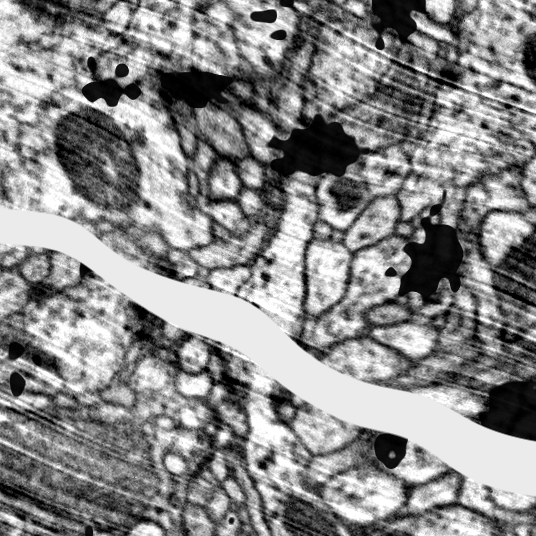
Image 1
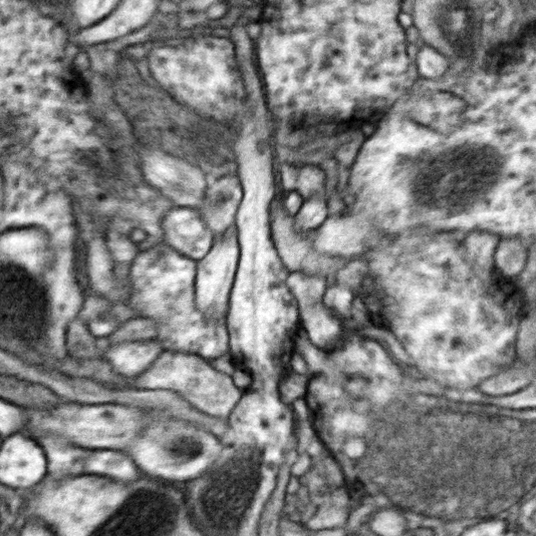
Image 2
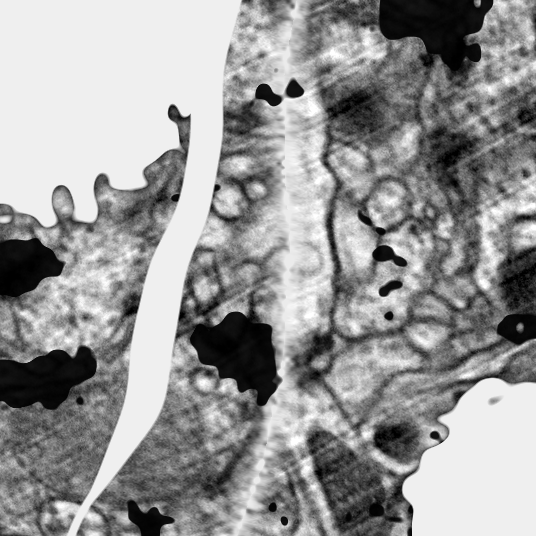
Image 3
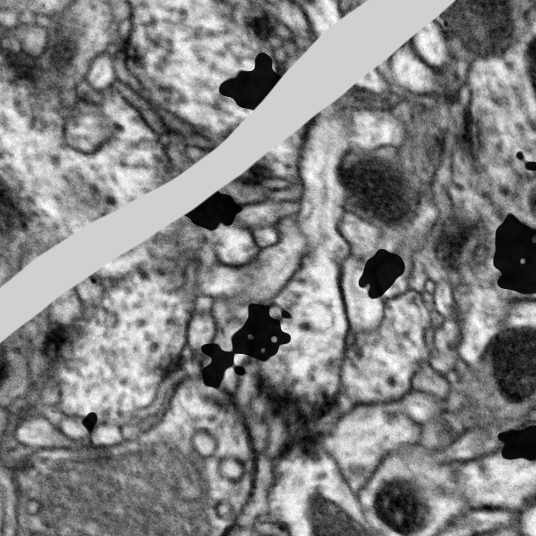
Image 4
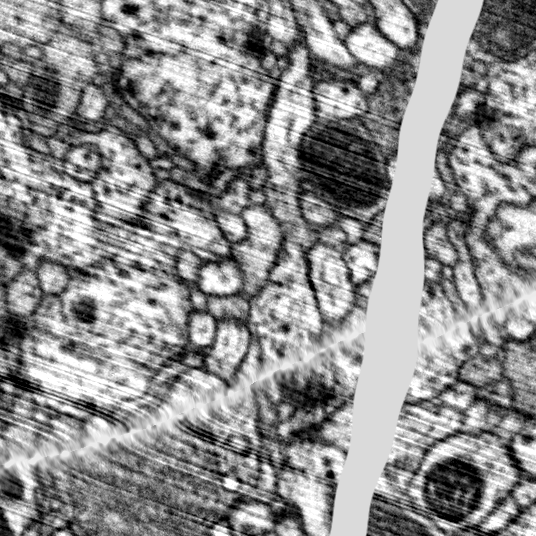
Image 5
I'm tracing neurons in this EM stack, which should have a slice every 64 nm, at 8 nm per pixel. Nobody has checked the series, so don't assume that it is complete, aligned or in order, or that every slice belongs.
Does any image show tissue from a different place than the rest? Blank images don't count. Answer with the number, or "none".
none

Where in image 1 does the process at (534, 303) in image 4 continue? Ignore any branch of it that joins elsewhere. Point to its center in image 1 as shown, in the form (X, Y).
(501, 234)

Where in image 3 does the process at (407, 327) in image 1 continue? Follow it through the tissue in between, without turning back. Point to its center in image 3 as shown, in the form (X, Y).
(429, 336)

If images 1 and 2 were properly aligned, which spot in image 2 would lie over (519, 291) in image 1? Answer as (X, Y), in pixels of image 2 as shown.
(20, 315)

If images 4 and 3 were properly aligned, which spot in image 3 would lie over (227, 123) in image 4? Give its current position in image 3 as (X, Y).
(239, 103)

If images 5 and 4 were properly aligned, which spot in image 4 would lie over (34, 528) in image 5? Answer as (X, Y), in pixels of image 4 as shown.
(11, 530)

